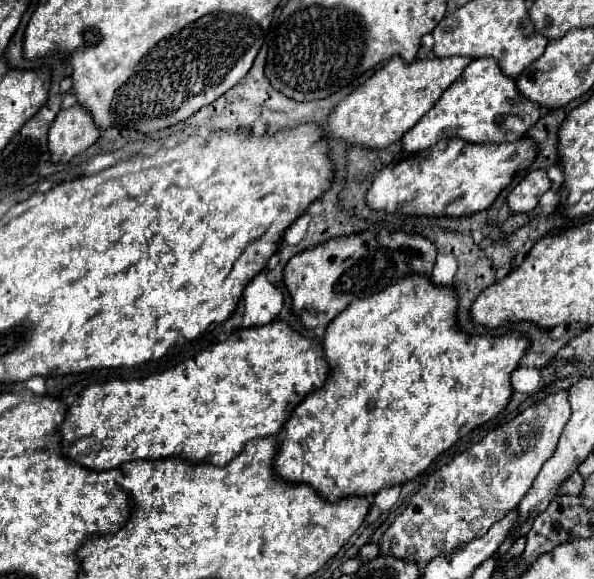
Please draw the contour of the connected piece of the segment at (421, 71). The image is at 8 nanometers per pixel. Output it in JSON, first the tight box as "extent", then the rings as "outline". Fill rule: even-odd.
{"extent":[328,56,472,150],"outline":[[[394,56],[386,62],[386,66],[376,70],[364,84],[336,104],[328,116],[328,128],[334,138],[370,150],[382,150],[390,144],[396,144],[436,104],[442,92],[462,74],[462,68],[470,62],[472,60],[468,58],[452,56],[404,64],[398,56]]]}

